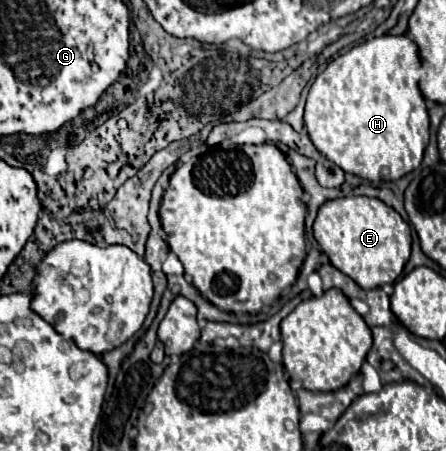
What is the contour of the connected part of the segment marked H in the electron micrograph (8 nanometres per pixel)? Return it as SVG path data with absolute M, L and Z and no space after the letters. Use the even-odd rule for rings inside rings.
M385 34L351 48L347 54L341 54L315 78L307 94L303 120L313 146L343 172L369 182L391 182L403 178L421 164L429 142L429 114L419 90L419 78L419 50L407 34Z

